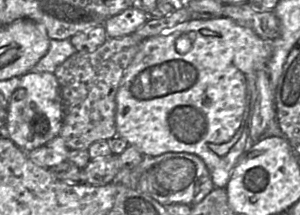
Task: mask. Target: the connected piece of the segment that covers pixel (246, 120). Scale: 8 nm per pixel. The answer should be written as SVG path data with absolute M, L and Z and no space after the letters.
M225 16L190 19L143 40L116 93L117 135L144 156L159 156L166 152L198 155L207 165L214 186L226 188L235 165L249 148L257 74L268 69L272 54L272 40L260 37L252 29Z

